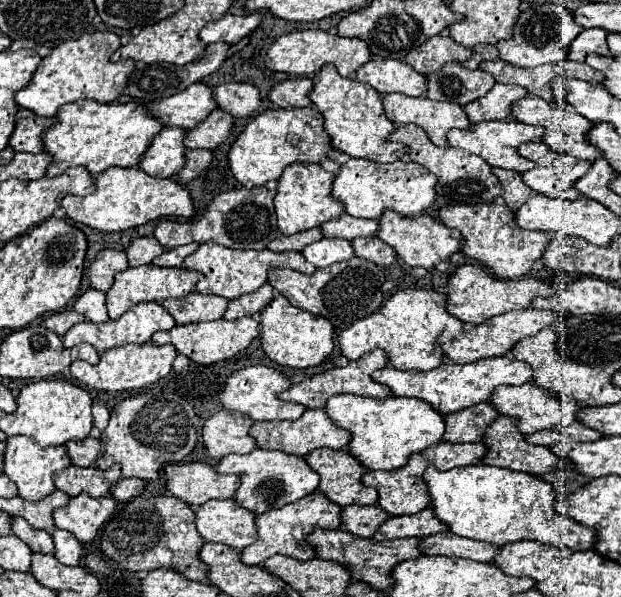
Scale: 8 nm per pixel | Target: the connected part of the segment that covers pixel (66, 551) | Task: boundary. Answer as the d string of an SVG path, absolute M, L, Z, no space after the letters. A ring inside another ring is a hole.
M55 530L53 532L53 542L55 542L55 556L59 558L59 562L67 564L67 566L79 566L81 558L83 558L83 544L69 534L67 530Z

